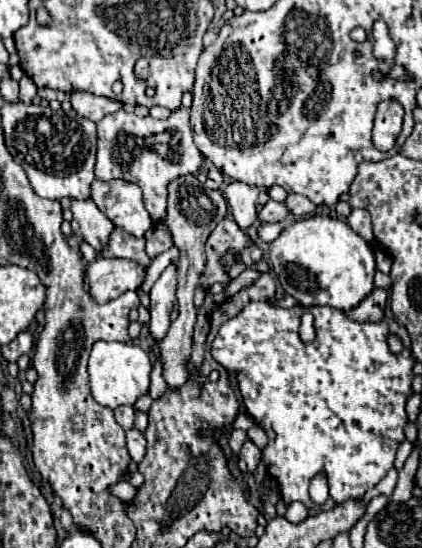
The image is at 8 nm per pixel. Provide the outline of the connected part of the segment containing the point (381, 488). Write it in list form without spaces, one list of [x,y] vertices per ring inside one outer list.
[[[395,468],[390,469],[387,475],[373,489],[364,494],[363,500],[365,504],[368,504],[372,498],[380,494],[390,497],[396,486],[397,479],[398,471]]]

